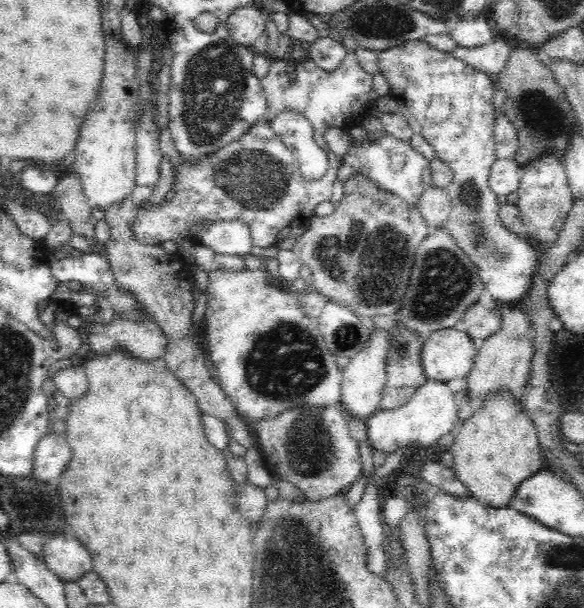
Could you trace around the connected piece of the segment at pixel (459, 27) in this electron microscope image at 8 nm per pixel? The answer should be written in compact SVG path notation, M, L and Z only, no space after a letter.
M467 16L463 20L457 20L449 32L457 46L463 48L477 48L495 40L495 26L489 16Z

